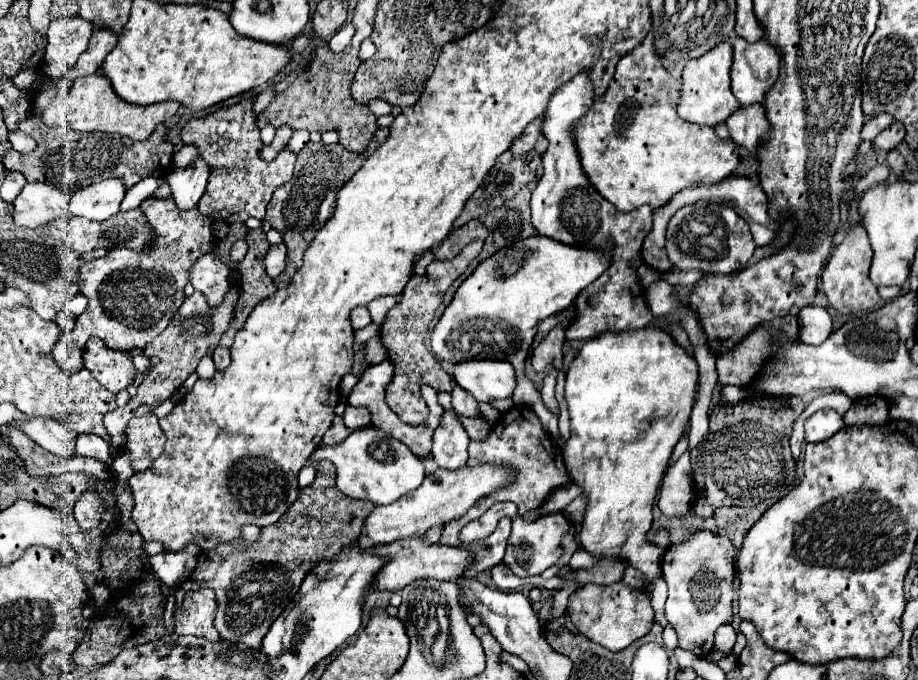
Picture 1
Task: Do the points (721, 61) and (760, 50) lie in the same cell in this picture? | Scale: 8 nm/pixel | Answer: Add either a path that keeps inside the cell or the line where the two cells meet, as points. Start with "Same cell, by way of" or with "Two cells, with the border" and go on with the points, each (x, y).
Two cells, with the border (730, 42), (733, 46), (730, 86), (736, 100), (742, 106)

